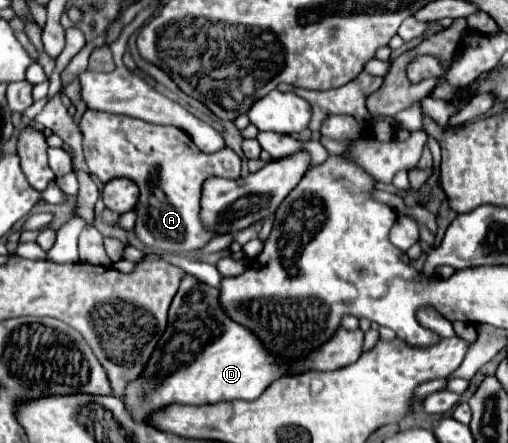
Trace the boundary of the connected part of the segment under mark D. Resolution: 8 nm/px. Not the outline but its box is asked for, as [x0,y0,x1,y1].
[122,276,288,424]

